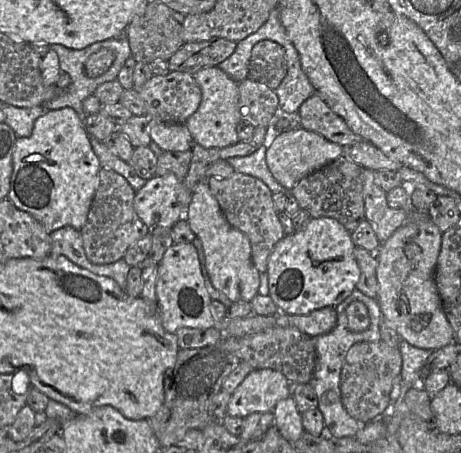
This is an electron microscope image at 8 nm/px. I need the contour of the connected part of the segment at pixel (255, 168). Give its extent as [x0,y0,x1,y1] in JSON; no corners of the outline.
[227,145,293,197]

